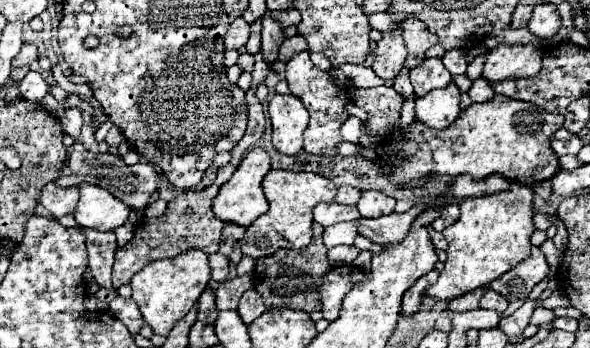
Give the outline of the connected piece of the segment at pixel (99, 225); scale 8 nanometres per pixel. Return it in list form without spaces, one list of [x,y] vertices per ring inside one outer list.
[[[82,182],[78,184],[80,202],[74,208],[74,218],[78,226],[96,230],[116,230],[122,226],[130,214],[130,208],[114,198],[108,190]]]

